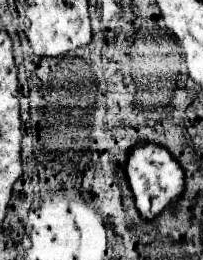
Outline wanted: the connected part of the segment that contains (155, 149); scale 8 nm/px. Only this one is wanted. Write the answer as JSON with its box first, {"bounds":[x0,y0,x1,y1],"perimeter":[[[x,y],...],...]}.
{"bounds":[125,141,183,219],"perimeter":[[[145,141],[137,143],[127,155],[125,171],[127,171],[131,191],[135,195],[135,203],[139,207],[139,213],[143,213],[143,217],[153,219],[165,207],[173,205],[179,199],[179,195],[183,193],[183,169],[181,169],[181,165],[165,147],[161,147],[157,143],[145,143]]]}

